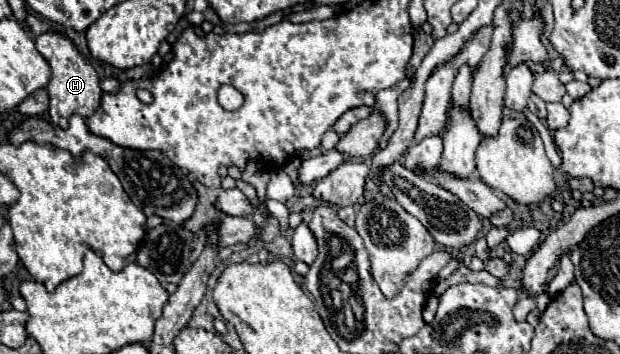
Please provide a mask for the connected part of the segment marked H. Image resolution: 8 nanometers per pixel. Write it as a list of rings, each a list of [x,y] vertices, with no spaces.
[[[44,32],[36,38],[36,48],[38,52],[48,60],[50,68],[52,68],[52,78],[48,82],[48,96],[50,96],[50,120],[54,126],[66,128],[68,120],[72,114],[80,114],[82,118],[90,118],[98,106],[100,106],[100,96],[102,96],[102,88],[100,88],[100,78],[96,74],[96,70],[80,56],[78,48],[74,46],[74,42],[60,34],[60,32]]]

